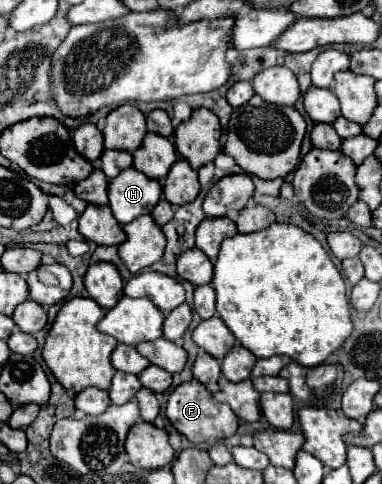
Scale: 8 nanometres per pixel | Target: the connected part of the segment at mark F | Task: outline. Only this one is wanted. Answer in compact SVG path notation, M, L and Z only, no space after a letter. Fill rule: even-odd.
M192 379L188 383L178 385L170 397L168 397L168 405L166 405L166 415L170 419L170 423L194 445L202 443L202 441L210 441L210 439L228 439L236 433L240 419L234 415L234 411L224 405L218 403L204 385L200 385L200 381Z

